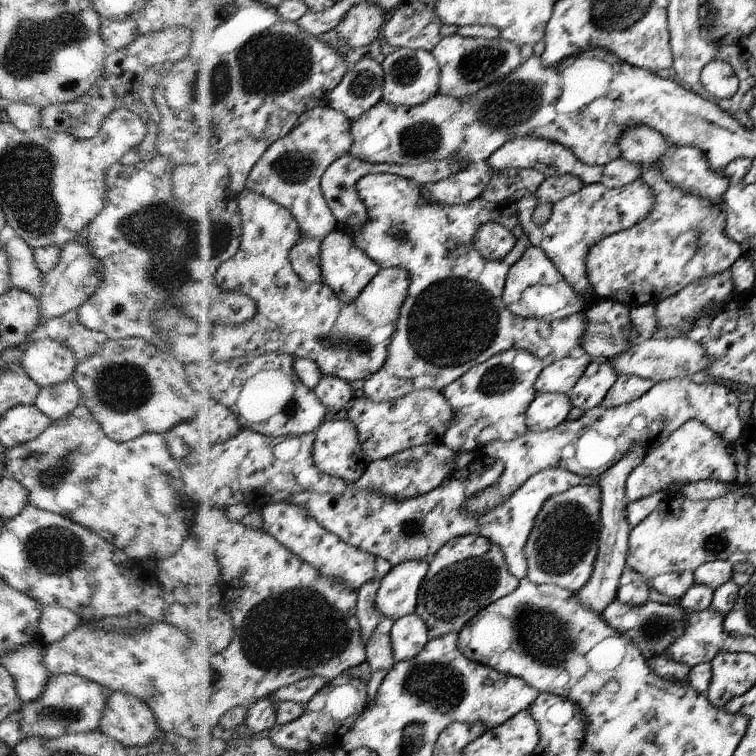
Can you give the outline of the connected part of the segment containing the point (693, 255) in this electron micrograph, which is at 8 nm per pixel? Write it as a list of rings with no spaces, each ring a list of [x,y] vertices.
[[[632,126],[620,134],[618,142],[624,160],[642,166],[642,178],[656,202],[648,218],[592,246],[587,272],[596,295],[631,307],[655,305],[708,274],[731,268],[742,256],[742,250],[740,243],[727,234],[728,214],[722,205],[714,206],[706,198],[684,194],[658,174],[660,158],[671,149],[668,140],[650,126]]]

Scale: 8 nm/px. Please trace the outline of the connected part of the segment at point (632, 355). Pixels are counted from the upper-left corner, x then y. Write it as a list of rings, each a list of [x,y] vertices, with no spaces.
[[[685,334],[671,339],[643,339],[636,340],[634,346],[630,346],[628,350],[620,352],[618,356],[614,356],[609,360],[610,364],[615,368],[615,372],[619,375],[632,374],[652,380],[652,382],[660,382],[665,380],[682,380],[688,378],[689,375],[706,370],[706,366],[710,364],[710,360],[706,358],[706,350],[700,342],[695,342]]]

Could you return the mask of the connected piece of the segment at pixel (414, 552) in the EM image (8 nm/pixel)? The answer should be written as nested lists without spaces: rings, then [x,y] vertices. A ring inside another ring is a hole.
[[[479,453],[477,458],[464,468],[454,469],[442,486],[434,488],[428,494],[408,498],[408,500],[384,497],[382,494],[374,493],[374,490],[353,492],[351,489],[339,498],[332,493],[322,495],[306,490],[286,500],[288,504],[298,504],[302,508],[308,508],[318,522],[340,535],[347,543],[386,558],[394,566],[400,566],[402,562],[408,562],[408,560],[431,559],[452,541],[452,538],[466,534],[486,537],[498,544],[500,550],[504,550],[508,570],[517,579],[522,579],[527,576],[528,569],[527,540],[535,528],[536,518],[540,510],[543,510],[544,504],[554,494],[566,492],[578,485],[598,484],[598,482],[590,477],[582,478],[562,467],[547,468],[528,478],[508,500],[488,510],[486,514],[468,512],[464,504],[476,492],[499,482],[505,468],[506,464],[502,460]]]

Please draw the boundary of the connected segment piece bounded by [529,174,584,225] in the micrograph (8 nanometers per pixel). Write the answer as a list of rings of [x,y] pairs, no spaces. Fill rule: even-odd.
[[[552,175],[545,177],[544,182],[532,195],[530,204],[534,206],[532,221],[542,225],[548,222],[552,214],[554,202],[559,202],[562,198],[576,194],[584,186],[583,180],[575,175]]]

